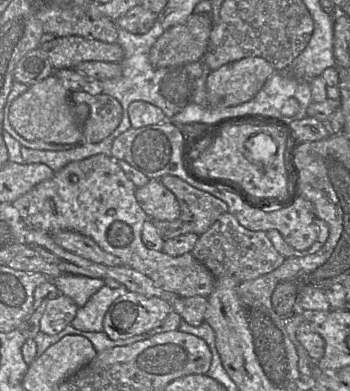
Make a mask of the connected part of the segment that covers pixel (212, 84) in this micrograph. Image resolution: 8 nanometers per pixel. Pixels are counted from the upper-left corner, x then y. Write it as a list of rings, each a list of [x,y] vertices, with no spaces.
[[[259,57],[223,65],[207,78],[207,105],[223,109],[248,102],[275,72],[270,63]]]

